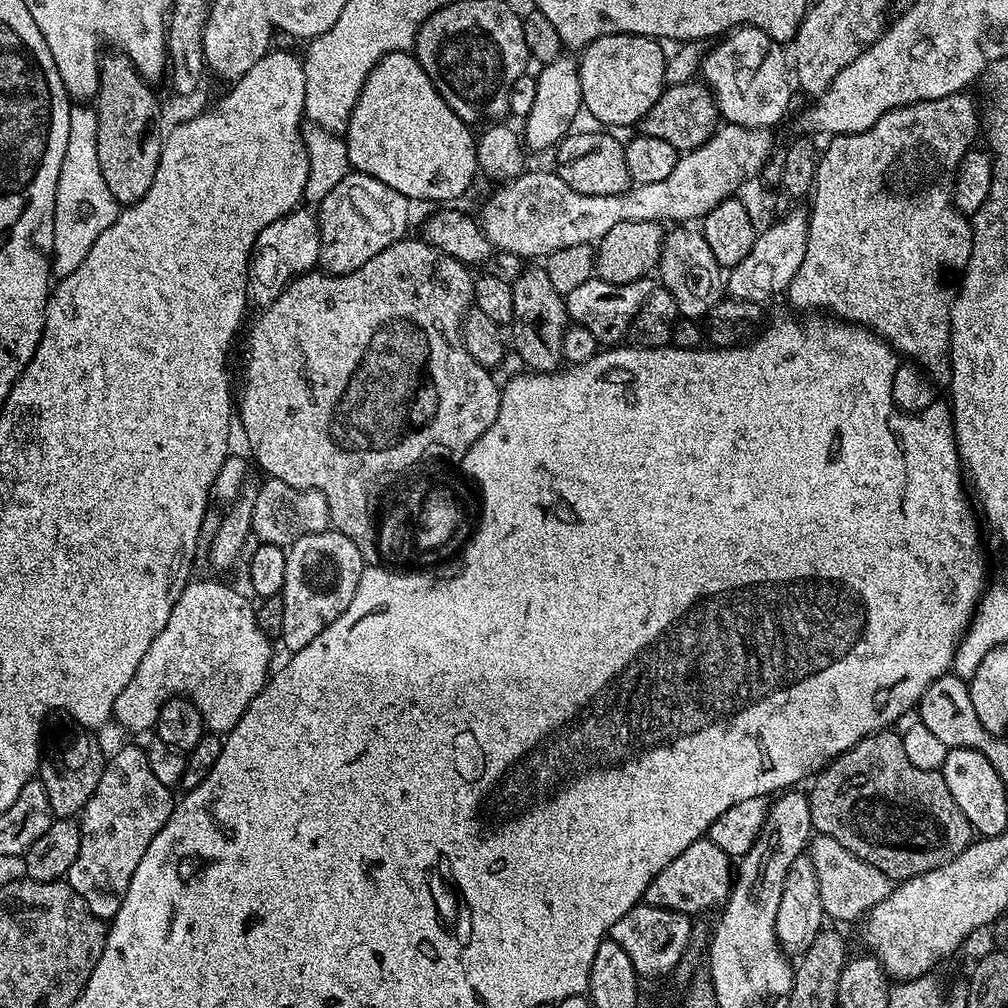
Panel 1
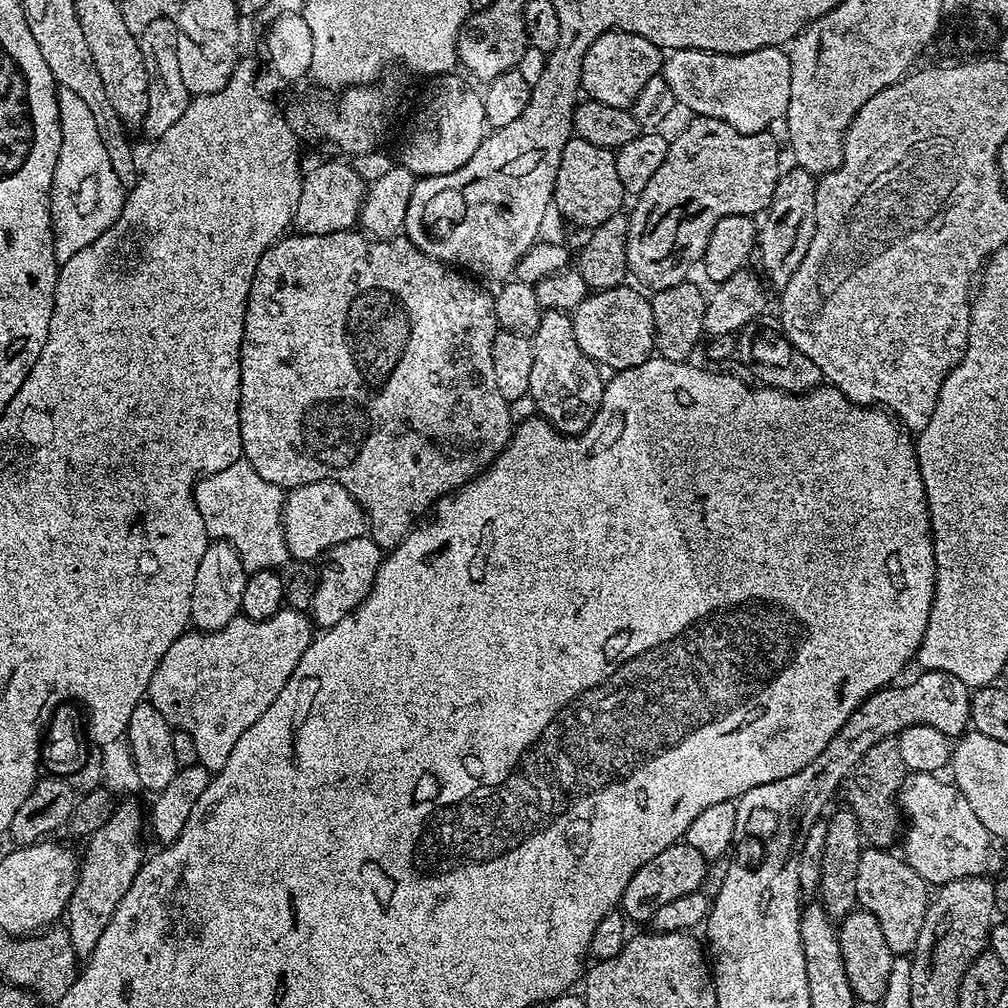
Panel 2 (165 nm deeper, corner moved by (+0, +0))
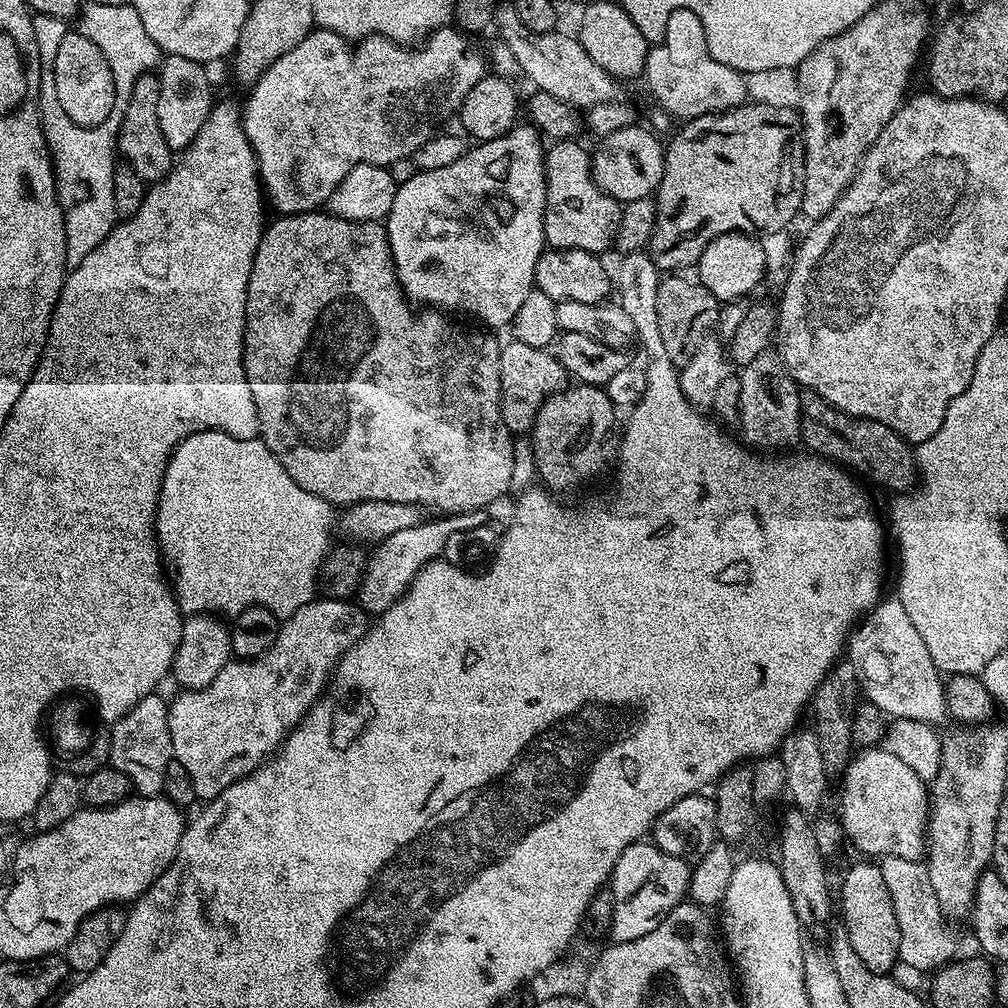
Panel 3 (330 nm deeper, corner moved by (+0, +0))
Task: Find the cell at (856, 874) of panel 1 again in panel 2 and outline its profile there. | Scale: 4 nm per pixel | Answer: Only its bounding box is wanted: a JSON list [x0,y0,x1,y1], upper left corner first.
[856,847,930,956]

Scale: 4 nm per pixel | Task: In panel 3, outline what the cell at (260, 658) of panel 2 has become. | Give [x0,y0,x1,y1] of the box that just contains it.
[168,598,370,802]

